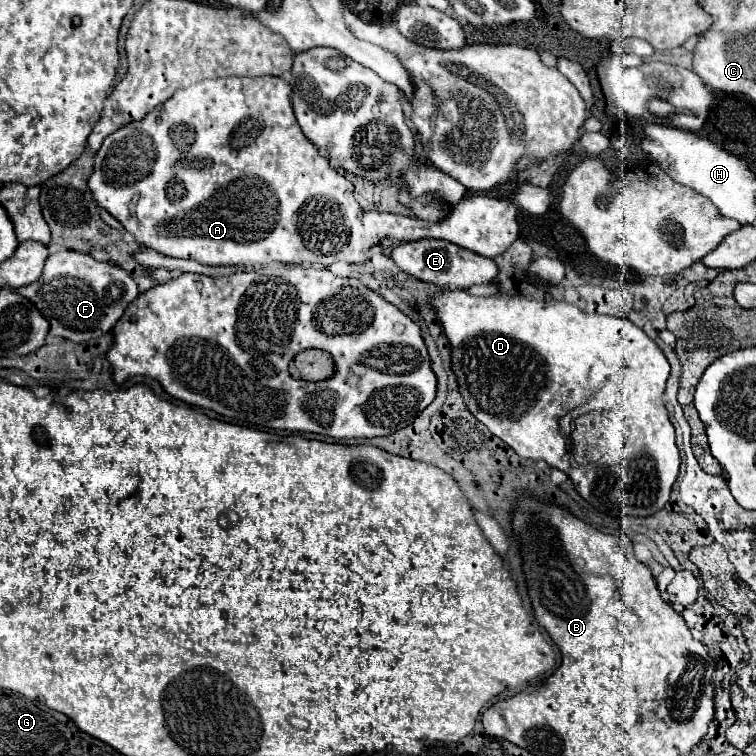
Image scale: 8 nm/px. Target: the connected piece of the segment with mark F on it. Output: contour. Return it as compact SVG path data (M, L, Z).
M77 250L51 254L39 284L29 284L17 290L43 312L51 324L51 334L73 342L87 342L107 334L123 316L129 302L137 298L137 284L127 270L111 262L97 262L93 256Z

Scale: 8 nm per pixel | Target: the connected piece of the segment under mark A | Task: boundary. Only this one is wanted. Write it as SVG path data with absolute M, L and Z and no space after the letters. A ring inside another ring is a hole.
M277 76L217 78L177 90L143 120L131 122L105 138L95 154L95 172L89 178L89 184L91 192L95 192L95 202L113 214L125 230L147 248L173 258L191 258L209 266L229 264L249 268L267 266L269 262L327 266L343 260L361 264L389 246L421 238L441 238L481 256L495 258L517 240L519 210L545 214L555 202L549 188L525 182L513 198L467 194L441 222L427 222L401 214L363 212L353 196L353 184L337 174L329 160L305 138L293 114L291 88Z

